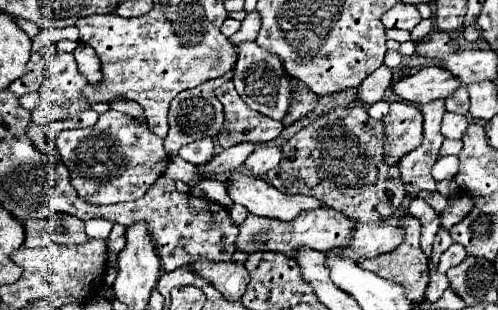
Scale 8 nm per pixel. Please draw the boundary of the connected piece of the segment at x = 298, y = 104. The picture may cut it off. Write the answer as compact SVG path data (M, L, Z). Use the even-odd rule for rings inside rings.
M296 88L290 92L290 108L286 112L286 116L282 118L284 126L294 124L296 120L302 120L304 116L308 116L316 106L318 106L318 96L308 90L308 88Z

